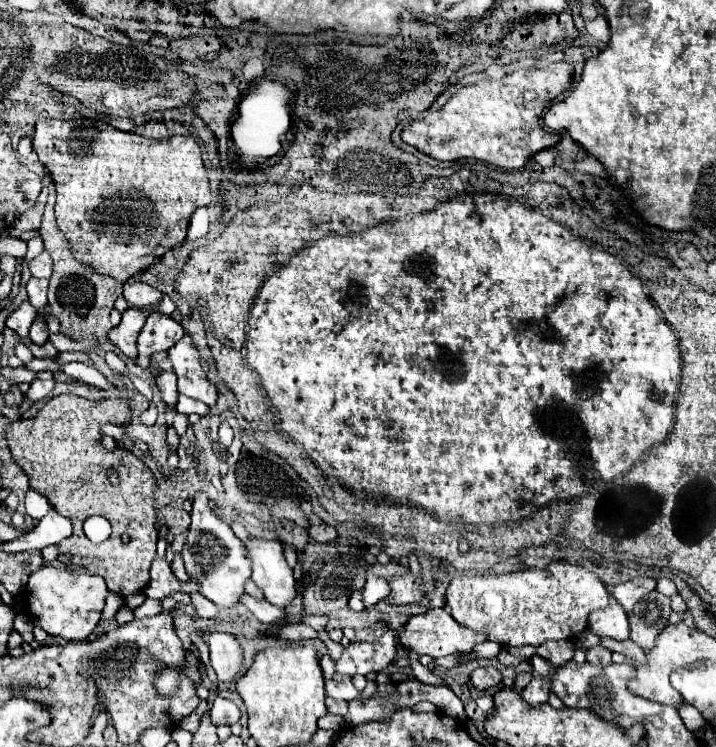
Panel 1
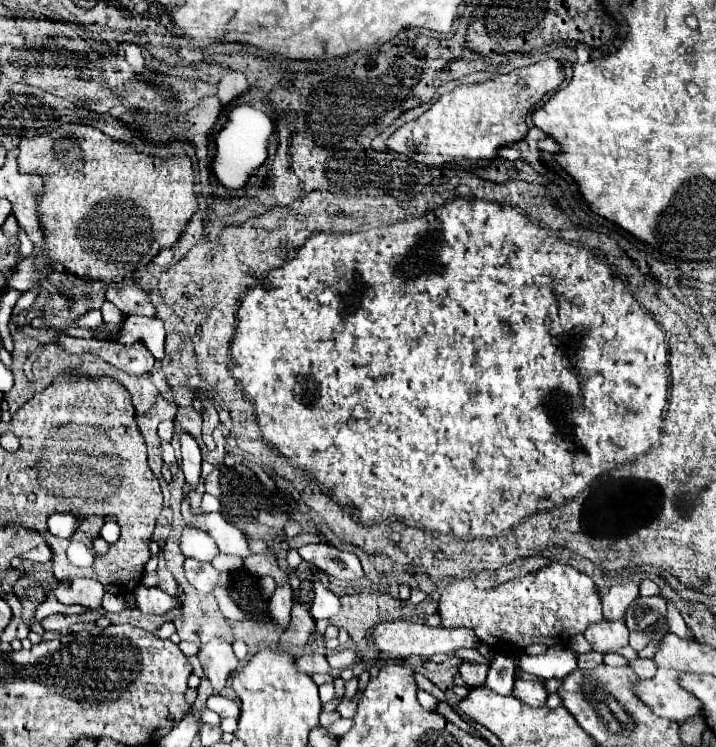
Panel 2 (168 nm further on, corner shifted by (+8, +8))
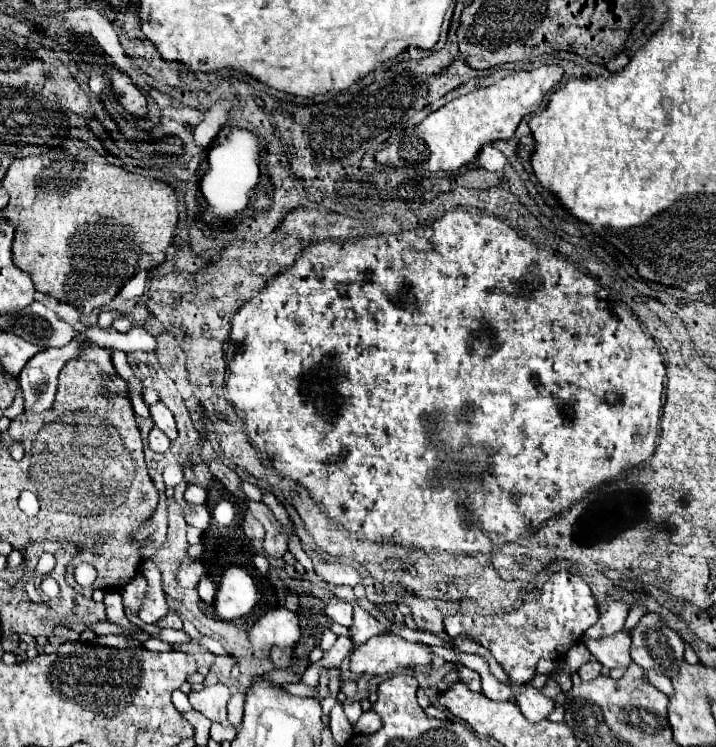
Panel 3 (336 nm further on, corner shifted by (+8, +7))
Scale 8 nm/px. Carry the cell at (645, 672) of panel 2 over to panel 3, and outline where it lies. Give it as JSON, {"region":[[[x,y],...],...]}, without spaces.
{"region":[[[646,672],[646,676],[648,676],[648,680],[652,680],[654,686],[656,686],[660,692],[664,692],[666,696],[672,696],[672,694],[674,694],[672,682],[670,682],[666,676],[656,676],[656,672]]]}

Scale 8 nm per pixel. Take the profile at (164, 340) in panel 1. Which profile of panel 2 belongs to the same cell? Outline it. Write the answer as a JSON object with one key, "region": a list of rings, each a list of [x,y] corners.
{"region":[[[128,315],[122,327],[122,333],[118,335],[118,343],[132,345],[132,343],[142,343],[156,359],[164,357],[164,339],[166,339],[166,329],[164,321],[158,317],[138,317],[138,315]]]}

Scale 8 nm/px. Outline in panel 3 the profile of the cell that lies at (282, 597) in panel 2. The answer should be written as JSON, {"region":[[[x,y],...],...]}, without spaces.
{"region":[[[278,608],[276,612],[266,612],[256,620],[252,630],[248,632],[248,640],[252,648],[294,648],[300,640],[300,626],[294,612],[286,608]]]}

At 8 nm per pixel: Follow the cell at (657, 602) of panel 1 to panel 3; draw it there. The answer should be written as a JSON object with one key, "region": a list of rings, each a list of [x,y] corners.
{"region":[[[644,614],[632,636],[632,660],[642,670],[654,670],[674,680],[684,660],[684,642],[666,624],[660,624],[660,616]]]}

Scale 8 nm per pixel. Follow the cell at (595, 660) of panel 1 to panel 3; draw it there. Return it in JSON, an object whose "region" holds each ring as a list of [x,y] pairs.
{"region":[[[586,662],[578,668],[578,674],[580,674],[582,680],[594,680],[594,678],[600,676],[600,672],[602,672],[600,662]]]}

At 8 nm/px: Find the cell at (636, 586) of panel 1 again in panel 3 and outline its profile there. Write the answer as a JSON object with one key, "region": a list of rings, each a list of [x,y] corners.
{"region":[[[610,602],[606,612],[600,616],[598,624],[594,624],[592,628],[588,628],[584,632],[586,638],[582,640],[590,640],[590,638],[606,638],[606,636],[612,636],[616,632],[622,630],[624,626],[624,620],[628,616],[628,604],[626,602]]]}

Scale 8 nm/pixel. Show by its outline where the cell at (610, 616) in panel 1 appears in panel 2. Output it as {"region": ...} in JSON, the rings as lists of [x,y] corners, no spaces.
{"region":[[[602,619],[598,623],[590,623],[584,637],[592,643],[594,651],[600,653],[608,653],[612,649],[620,649],[628,645],[628,629],[624,621]]]}

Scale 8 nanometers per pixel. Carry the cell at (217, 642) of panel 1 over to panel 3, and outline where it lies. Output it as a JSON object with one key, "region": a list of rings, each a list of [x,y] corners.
{"region":[[[214,684],[208,686],[202,692],[190,692],[188,700],[190,706],[194,710],[198,710],[200,714],[204,714],[208,720],[218,722],[222,726],[230,726],[228,718],[226,718],[226,702],[230,698],[230,692],[224,684]]]}

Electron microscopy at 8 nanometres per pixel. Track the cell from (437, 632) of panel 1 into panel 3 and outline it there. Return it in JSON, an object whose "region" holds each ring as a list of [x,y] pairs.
{"region":[[[392,632],[370,638],[364,646],[356,648],[350,656],[350,672],[356,676],[394,674],[402,668],[426,666],[432,652],[426,644],[408,642]]]}

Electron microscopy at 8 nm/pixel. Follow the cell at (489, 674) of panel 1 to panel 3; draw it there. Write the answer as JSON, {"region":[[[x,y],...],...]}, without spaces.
{"region":[[[460,666],[460,668],[458,668],[458,676],[460,676],[460,680],[462,680],[472,692],[480,692],[480,674],[478,674],[478,672],[474,672],[474,670],[466,668],[466,666]]]}

